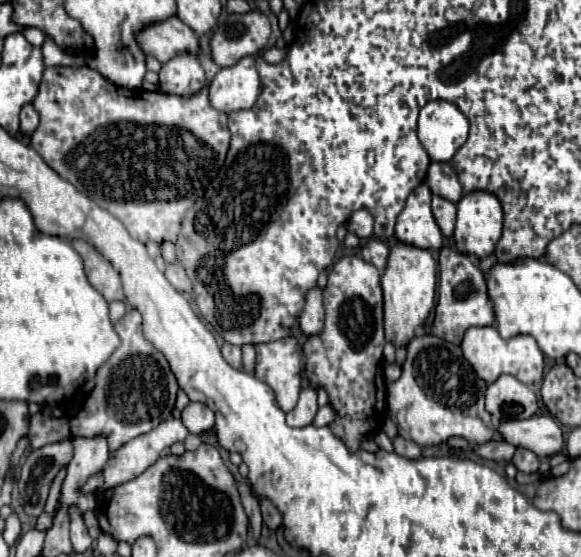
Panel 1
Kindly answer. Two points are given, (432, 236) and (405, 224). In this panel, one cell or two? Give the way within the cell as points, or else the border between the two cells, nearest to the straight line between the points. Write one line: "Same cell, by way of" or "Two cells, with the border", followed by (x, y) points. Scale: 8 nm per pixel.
Same cell, by way of (422, 229)

